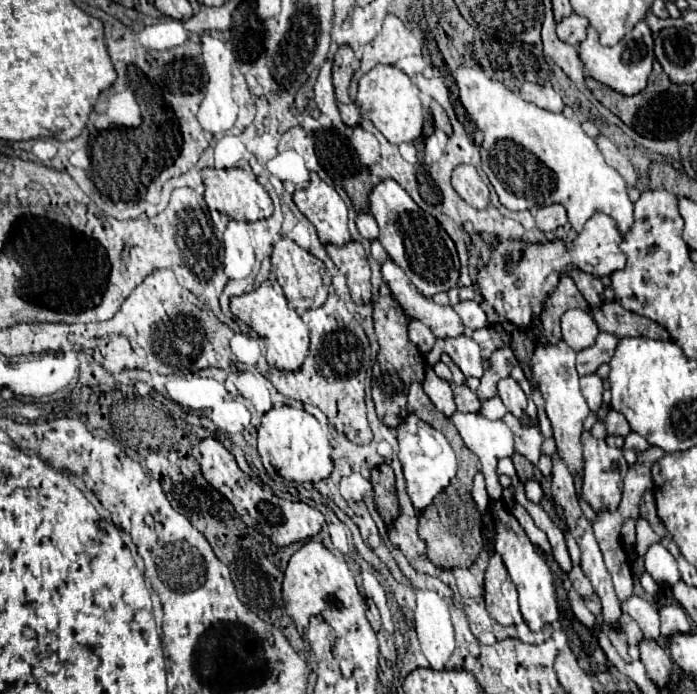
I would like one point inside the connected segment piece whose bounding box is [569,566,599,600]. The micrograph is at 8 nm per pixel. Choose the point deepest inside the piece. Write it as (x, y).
(578, 579)

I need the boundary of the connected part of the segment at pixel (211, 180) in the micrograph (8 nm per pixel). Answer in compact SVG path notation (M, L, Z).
M203 168L201 174L205 184L205 202L209 211L219 210L221 214L227 214L233 220L245 220L245 222L255 222L271 216L273 202L267 190L257 182L253 172L245 172L243 168L225 168L219 170L219 174L211 174L209 168Z

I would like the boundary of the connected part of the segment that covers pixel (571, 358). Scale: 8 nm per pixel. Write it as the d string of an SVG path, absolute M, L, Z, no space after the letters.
M559 340L557 344L537 344L531 356L531 370L533 370L531 378L541 388L543 398L545 398L545 412L547 412L547 418L551 420L553 438L559 448L557 454L565 458L573 474L581 474L583 448L581 448L579 438L583 432L583 420L589 416L591 410L579 388L579 374L575 370L575 350L567 346L567 342L563 340Z

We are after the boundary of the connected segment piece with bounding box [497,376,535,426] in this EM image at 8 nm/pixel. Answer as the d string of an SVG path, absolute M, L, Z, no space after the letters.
M511 376L501 378L501 380L497 382L497 396L503 400L503 404L507 406L507 410L509 410L511 414L515 414L517 418L521 418L521 422L525 422L525 426L527 426L527 424L533 424L533 426L535 426L535 422L531 422L529 418L525 418L527 396L525 396L525 392L521 390L521 386L519 386Z

